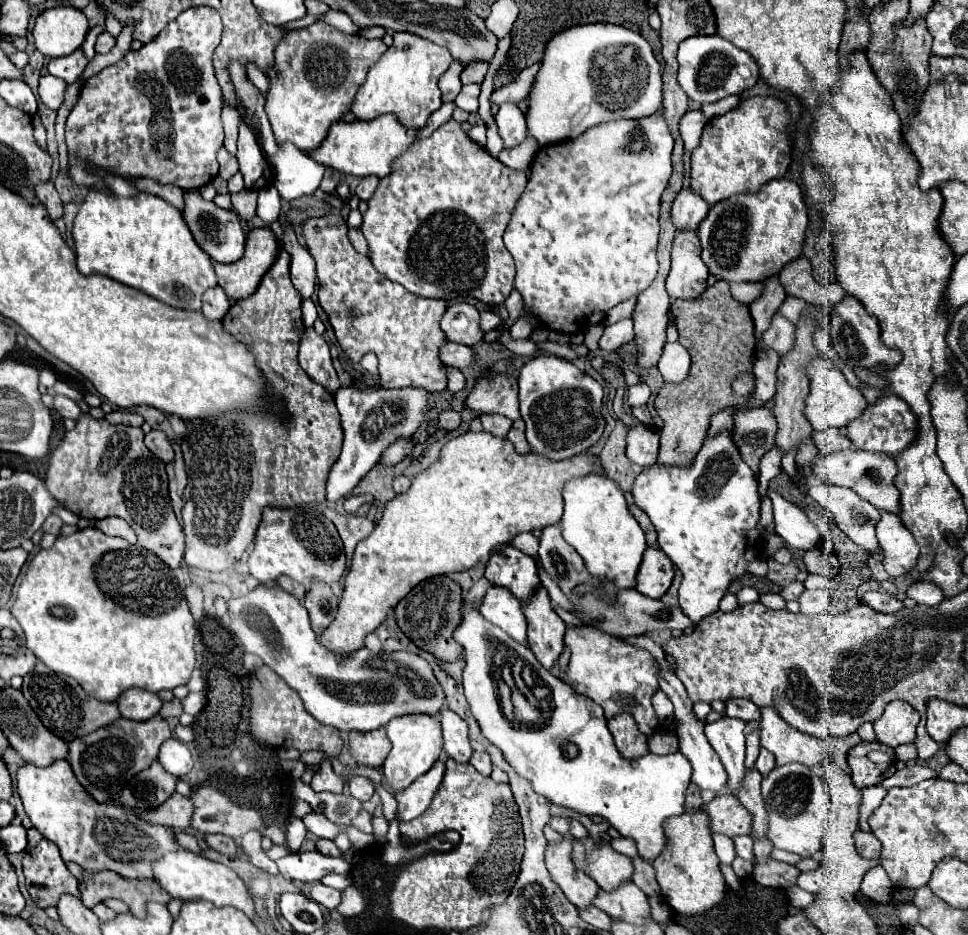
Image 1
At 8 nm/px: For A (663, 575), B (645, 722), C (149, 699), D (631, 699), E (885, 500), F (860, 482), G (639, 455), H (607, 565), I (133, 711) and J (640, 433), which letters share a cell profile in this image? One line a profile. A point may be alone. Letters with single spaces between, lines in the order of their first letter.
A
B D
C I
E F
G J
H

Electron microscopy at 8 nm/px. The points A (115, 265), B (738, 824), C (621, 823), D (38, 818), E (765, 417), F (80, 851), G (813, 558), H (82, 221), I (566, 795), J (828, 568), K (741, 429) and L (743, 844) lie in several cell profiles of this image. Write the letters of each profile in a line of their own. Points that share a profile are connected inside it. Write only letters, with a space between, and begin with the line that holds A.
A H
B
C I
D F
E K
G J
L

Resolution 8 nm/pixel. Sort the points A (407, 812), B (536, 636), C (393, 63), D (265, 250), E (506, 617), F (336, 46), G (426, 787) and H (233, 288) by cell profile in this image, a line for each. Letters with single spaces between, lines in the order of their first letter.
A G
B
C
D H
E
F

